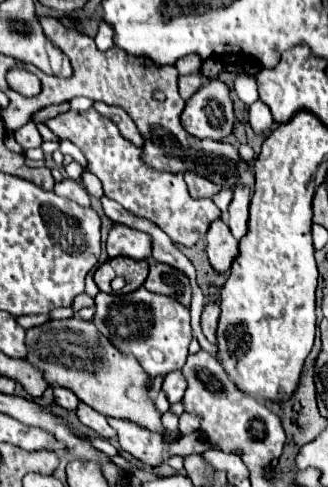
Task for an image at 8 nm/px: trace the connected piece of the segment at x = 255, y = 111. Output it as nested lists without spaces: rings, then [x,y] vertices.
[[[255,101],[249,107],[249,125],[251,125],[253,133],[257,133],[257,135],[269,135],[269,131],[273,131],[277,127],[277,123],[271,117],[271,111],[261,101]]]

